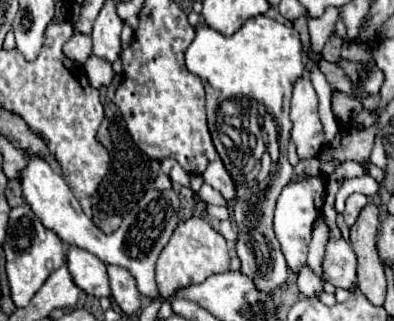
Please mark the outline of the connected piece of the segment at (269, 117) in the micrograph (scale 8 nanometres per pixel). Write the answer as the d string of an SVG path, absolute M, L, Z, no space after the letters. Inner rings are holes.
M267 16L249 18L233 36L223 36L205 24L197 26L195 32L195 40L185 52L185 62L189 72L197 74L205 84L207 114L211 114L209 132L225 168L229 170L237 186L233 220L239 226L237 256L241 258L241 272L253 278L259 290L275 292L285 284L287 278L287 262L281 254L279 242L273 232L273 210L277 196L281 194L281 188L293 176L293 166L287 162L287 147L291 136L290 101L293 82L305 74L299 32L293 26L279 24ZM257 142L263 142L265 150L257 148Z

